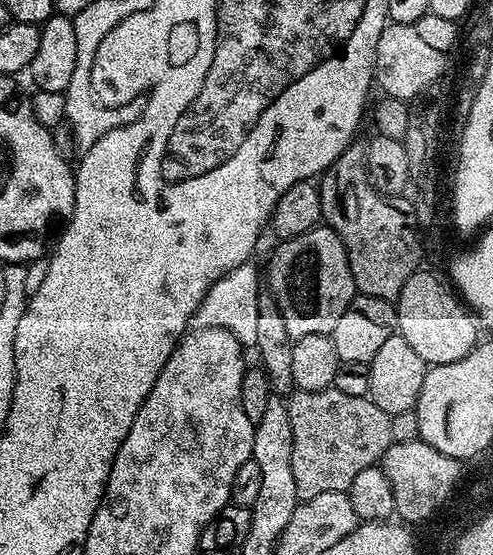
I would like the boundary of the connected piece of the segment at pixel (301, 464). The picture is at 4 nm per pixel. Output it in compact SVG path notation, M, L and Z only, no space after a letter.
M334 388L320 391L295 392L288 401L292 423L292 476L296 479L296 495L299 502L316 499L316 495L346 493L352 479L364 471L364 467L378 465L392 443L391 414L380 411L369 396L344 395Z

